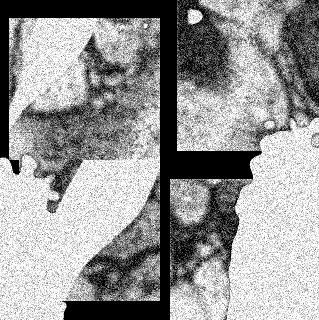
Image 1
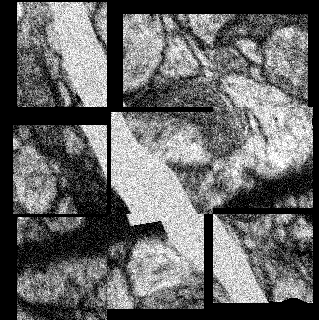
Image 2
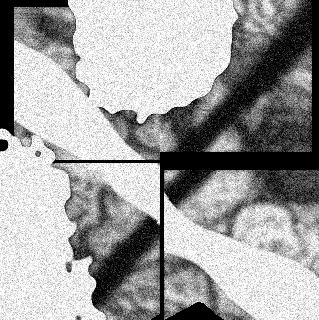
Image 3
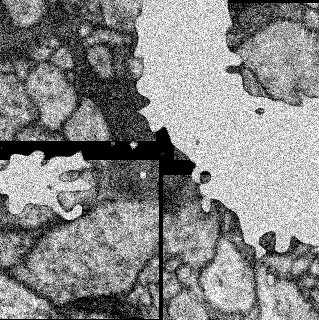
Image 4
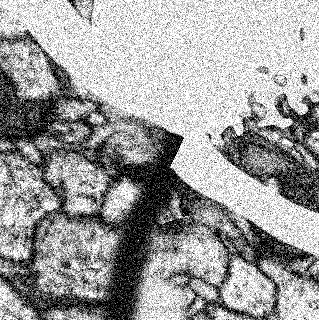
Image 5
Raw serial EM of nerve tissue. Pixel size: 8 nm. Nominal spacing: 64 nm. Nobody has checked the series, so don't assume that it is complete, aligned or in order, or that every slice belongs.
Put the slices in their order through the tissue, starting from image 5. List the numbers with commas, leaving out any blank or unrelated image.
5, 4, 1, 2, 3

